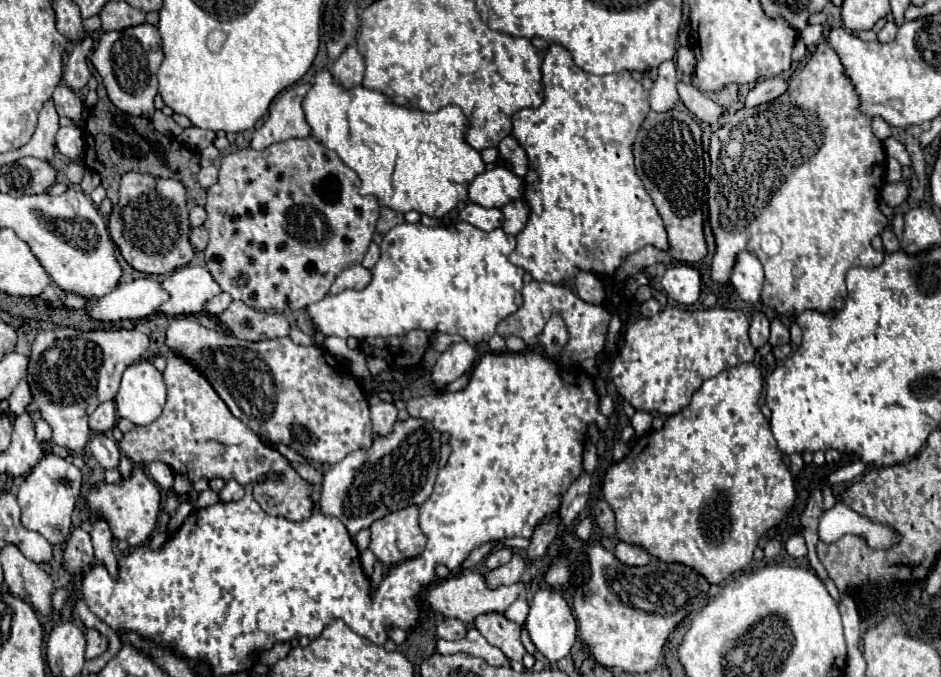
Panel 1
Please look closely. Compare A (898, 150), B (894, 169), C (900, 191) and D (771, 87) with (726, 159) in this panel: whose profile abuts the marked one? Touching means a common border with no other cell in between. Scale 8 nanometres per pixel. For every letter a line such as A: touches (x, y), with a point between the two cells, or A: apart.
A: touches (884, 149)
B: touches (885, 170)
C: touches (879, 192)
D: touches (772, 99)

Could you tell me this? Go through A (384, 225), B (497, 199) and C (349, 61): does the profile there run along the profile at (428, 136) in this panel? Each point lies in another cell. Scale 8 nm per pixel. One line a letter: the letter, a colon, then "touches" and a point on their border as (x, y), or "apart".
A: touches (392, 209)
B: touches (471, 182)
C: touches (340, 83)

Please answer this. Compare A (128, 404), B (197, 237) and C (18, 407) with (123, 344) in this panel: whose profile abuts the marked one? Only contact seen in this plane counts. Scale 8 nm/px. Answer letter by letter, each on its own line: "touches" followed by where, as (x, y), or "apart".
A: touches (122, 375)
B: apart
C: touches (30, 389)

